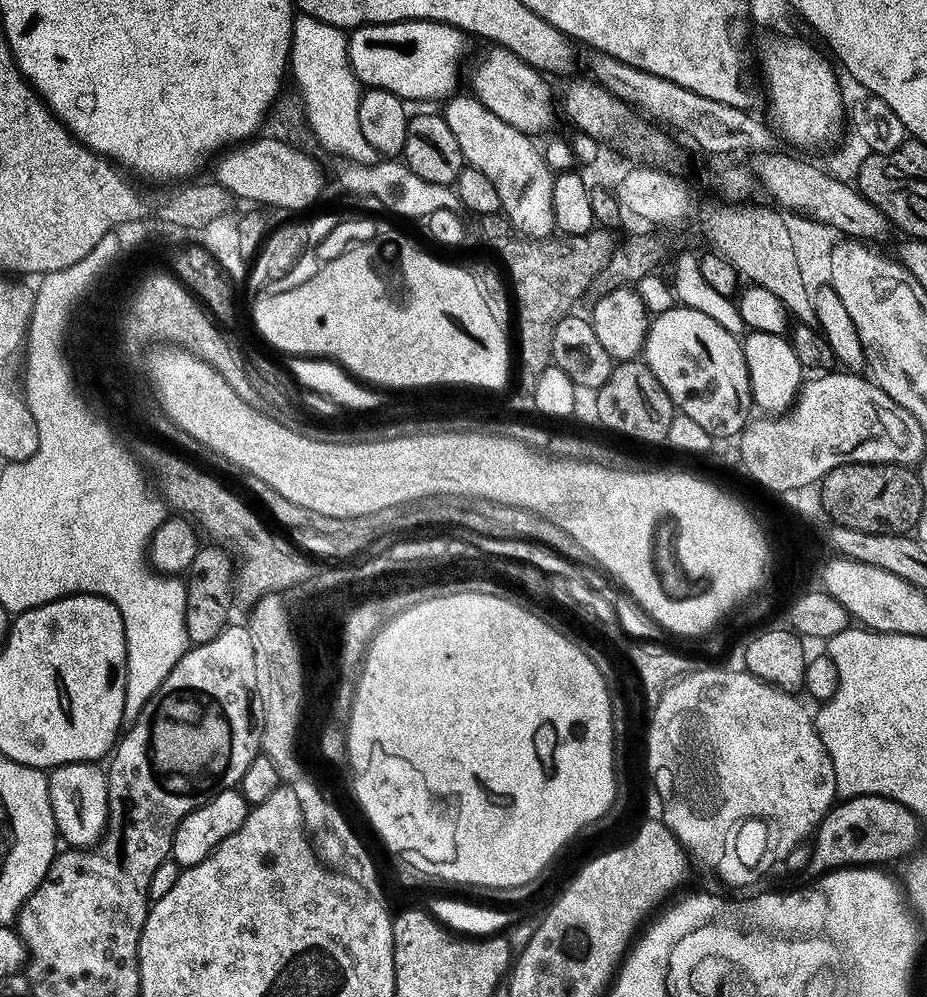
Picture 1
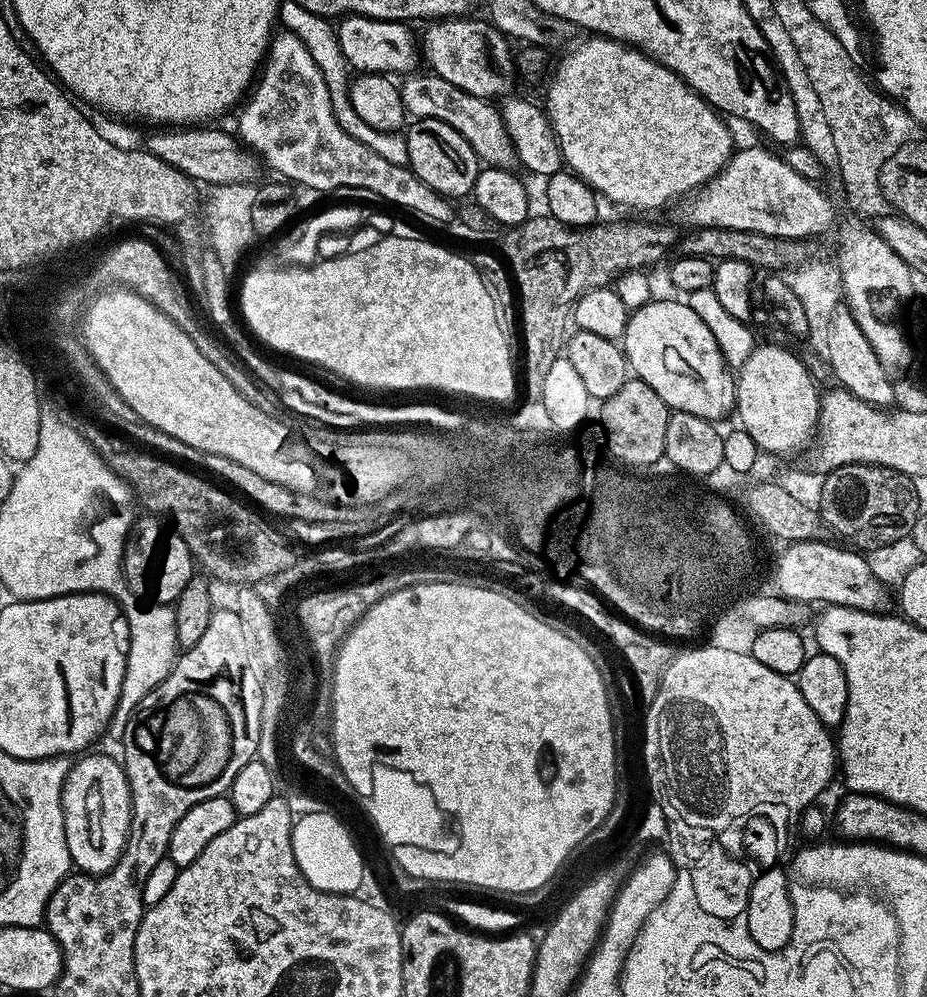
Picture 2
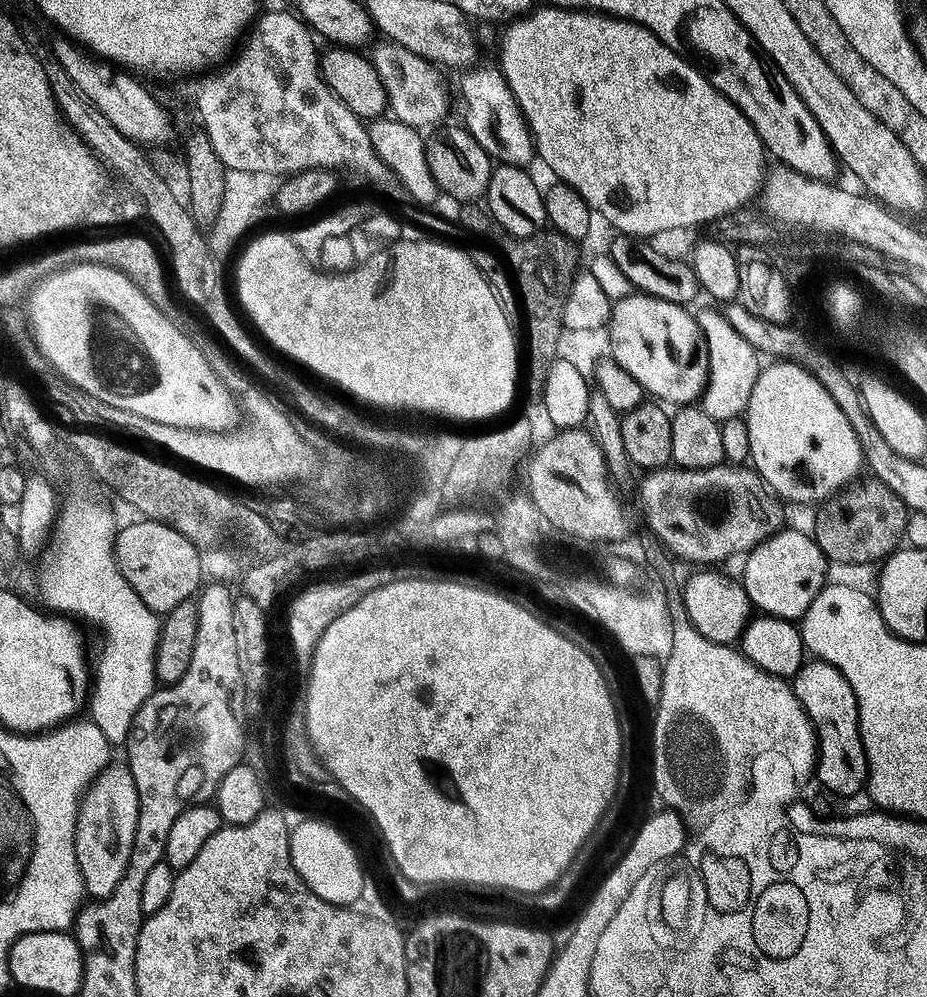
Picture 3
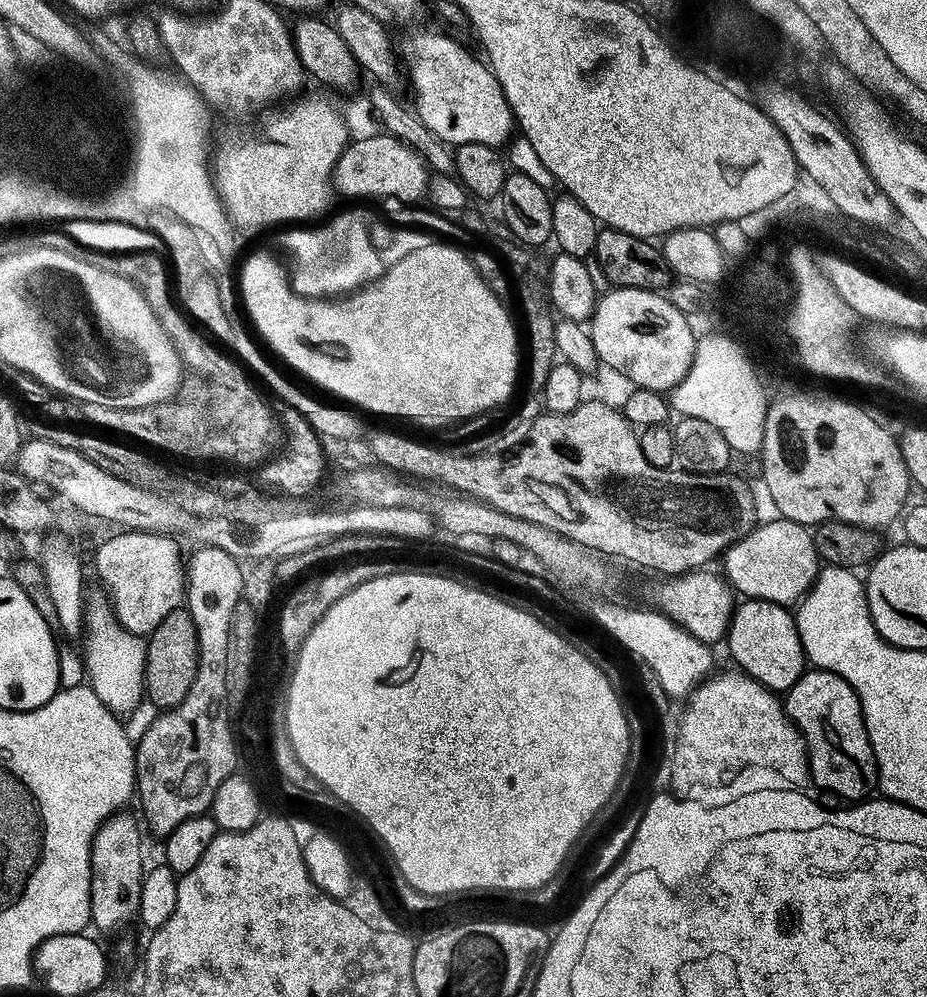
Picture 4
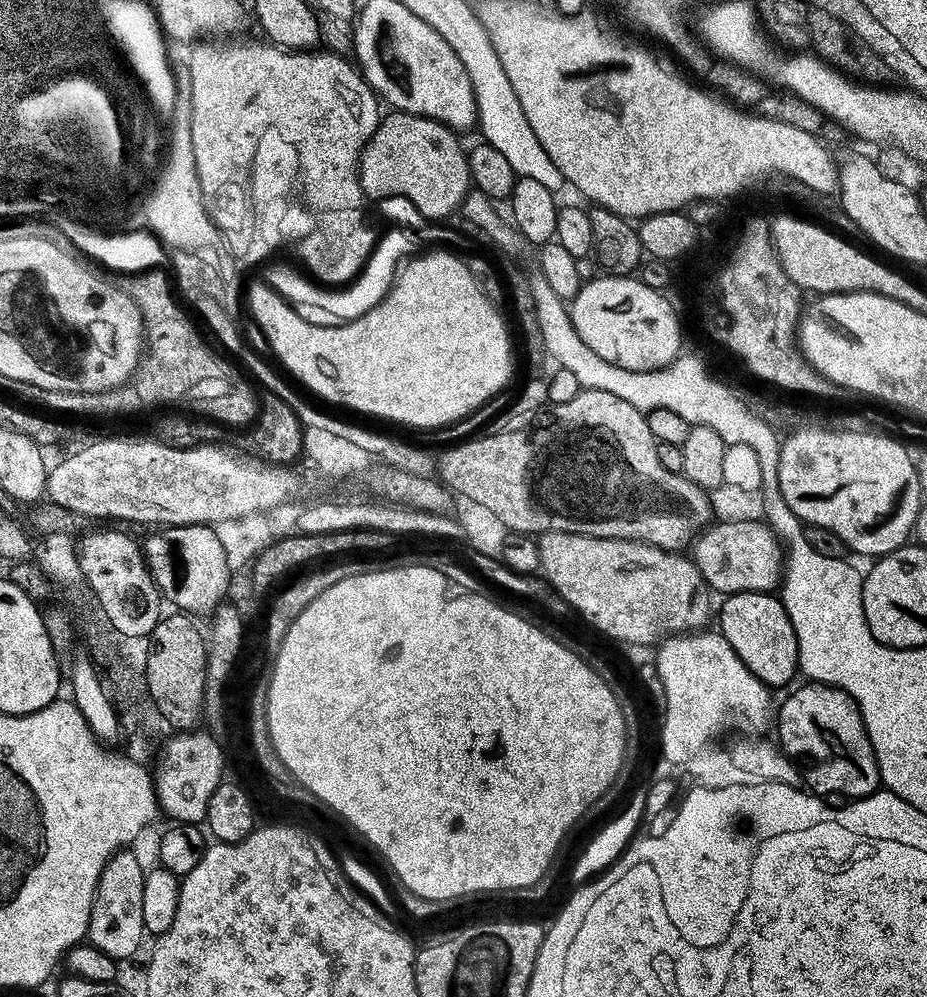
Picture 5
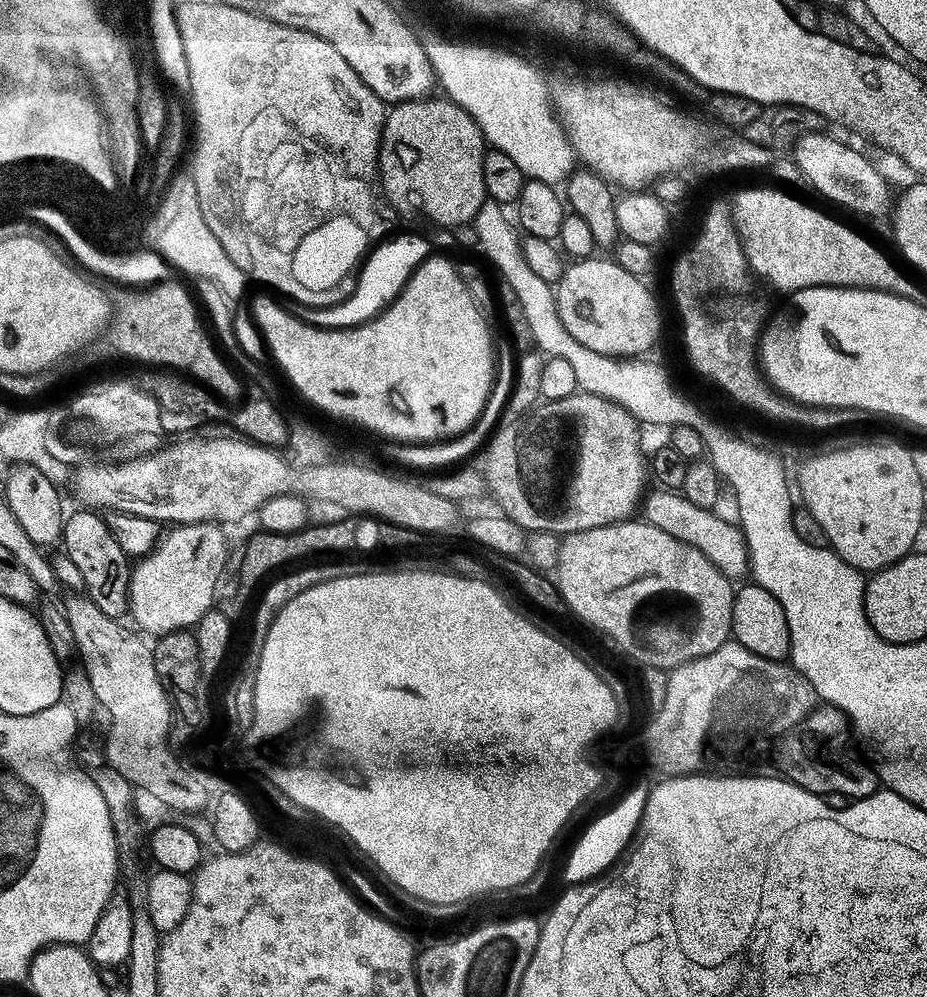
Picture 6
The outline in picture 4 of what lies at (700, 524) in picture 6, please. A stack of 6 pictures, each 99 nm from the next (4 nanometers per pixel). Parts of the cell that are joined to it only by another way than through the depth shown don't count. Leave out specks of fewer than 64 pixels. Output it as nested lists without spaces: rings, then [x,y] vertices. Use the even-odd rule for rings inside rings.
[[[783,518],[757,523],[724,549],[723,560],[722,575],[741,597],[785,606],[795,605],[803,597],[822,567],[813,533],[805,525]]]

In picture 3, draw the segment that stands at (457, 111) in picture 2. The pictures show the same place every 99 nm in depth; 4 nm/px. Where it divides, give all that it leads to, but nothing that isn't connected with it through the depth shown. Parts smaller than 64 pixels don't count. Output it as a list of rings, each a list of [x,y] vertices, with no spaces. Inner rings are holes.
[[[381,39],[379,43],[371,45],[370,59],[374,70],[378,70],[378,78],[382,78],[388,99],[387,111],[393,116],[391,119],[406,125],[409,130],[438,123],[448,112],[448,88],[440,77],[441,69],[426,58],[418,58],[418,54],[406,50],[406,46],[398,46],[393,40]]]

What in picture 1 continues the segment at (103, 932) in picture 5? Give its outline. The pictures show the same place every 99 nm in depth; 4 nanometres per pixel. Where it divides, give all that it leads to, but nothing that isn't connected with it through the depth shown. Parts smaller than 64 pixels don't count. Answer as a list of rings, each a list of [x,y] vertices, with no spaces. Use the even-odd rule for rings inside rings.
[[[99,763],[63,764],[47,773],[56,831],[65,845],[91,848],[108,827],[108,773]]]

